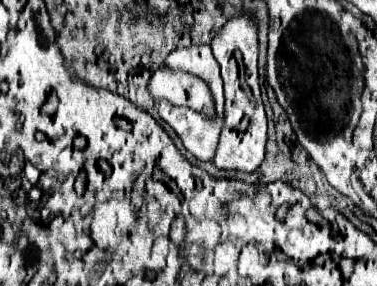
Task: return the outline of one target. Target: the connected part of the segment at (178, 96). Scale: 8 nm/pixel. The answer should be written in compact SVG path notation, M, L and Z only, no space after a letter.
M161 65L153 73L149 91L155 101L167 99L173 105L185 105L197 113L205 113L205 117L215 117L215 101L211 97L211 89L207 89L207 83L195 75L181 71L173 73Z

